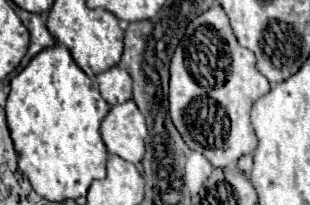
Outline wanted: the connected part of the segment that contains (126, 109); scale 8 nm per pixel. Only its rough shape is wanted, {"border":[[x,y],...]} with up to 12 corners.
{"border":[[136,103],[114,105],[100,125],[108,153],[144,157],[146,121]]}

